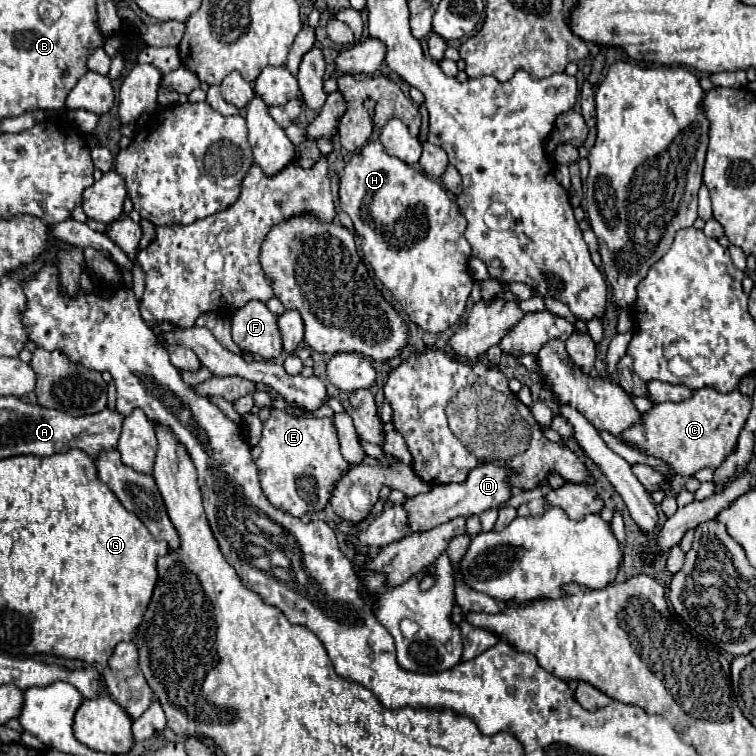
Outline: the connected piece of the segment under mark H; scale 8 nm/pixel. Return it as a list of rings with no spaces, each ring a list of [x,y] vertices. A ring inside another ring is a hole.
[[[368,141],[362,151],[348,161],[344,175],[340,177],[340,209],[346,211],[354,221],[364,259],[370,263],[374,275],[382,281],[382,285],[392,291],[394,299],[402,305],[410,321],[414,321],[422,331],[442,333],[462,317],[474,283],[468,271],[472,251],[464,237],[466,219],[442,185],[438,185],[422,171],[406,165],[404,161],[386,155],[380,141]],[[406,215],[410,221],[408,233],[396,237],[394,225],[398,221],[404,221]]]

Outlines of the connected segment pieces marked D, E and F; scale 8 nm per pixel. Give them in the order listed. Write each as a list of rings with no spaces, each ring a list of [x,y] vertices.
[[[482,463],[474,467],[464,483],[446,483],[446,485],[434,485],[432,491],[420,493],[416,497],[410,497],[406,501],[406,511],[410,517],[410,529],[412,531],[424,531],[432,529],[440,523],[446,523],[454,517],[470,517],[480,515],[486,509],[500,507],[512,497],[512,483],[510,477],[516,475],[512,469],[502,467],[498,463]]]
[[[274,409],[268,421],[264,421],[260,443],[250,451],[258,467],[260,487],[268,501],[276,509],[288,511],[296,517],[302,517],[308,511],[324,509],[334,491],[334,483],[348,467],[340,453],[332,419],[316,419],[310,413],[294,417]]]
[[[250,301],[232,315],[232,339],[240,351],[262,359],[276,359],[282,355],[278,315],[260,301]]]

